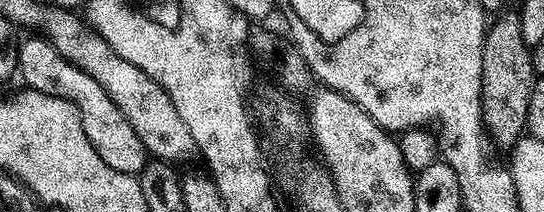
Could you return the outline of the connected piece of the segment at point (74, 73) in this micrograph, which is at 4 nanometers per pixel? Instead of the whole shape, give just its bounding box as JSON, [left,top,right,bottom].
[18,36,148,173]

